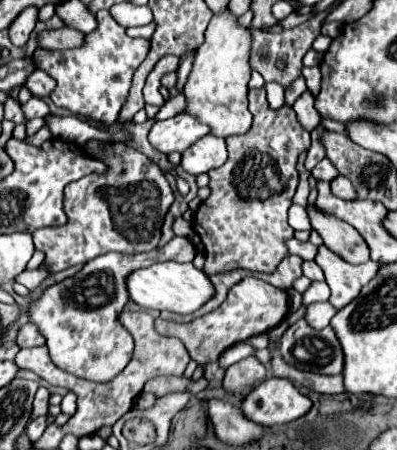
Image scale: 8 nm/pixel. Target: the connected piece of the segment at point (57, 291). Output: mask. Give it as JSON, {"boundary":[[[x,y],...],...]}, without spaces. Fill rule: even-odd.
{"boundary":[[[175,237],[165,247],[153,253],[137,253],[137,255],[121,255],[121,253],[105,253],[93,261],[89,261],[79,273],[63,279],[43,291],[37,301],[31,301],[27,307],[27,317],[33,325],[37,325],[39,333],[47,341],[51,361],[77,377],[89,381],[111,381],[125,365],[133,353],[133,339],[119,323],[119,313],[129,301],[129,293],[125,293],[125,277],[133,269],[149,267],[155,261],[193,261],[195,249],[189,239]]]}

